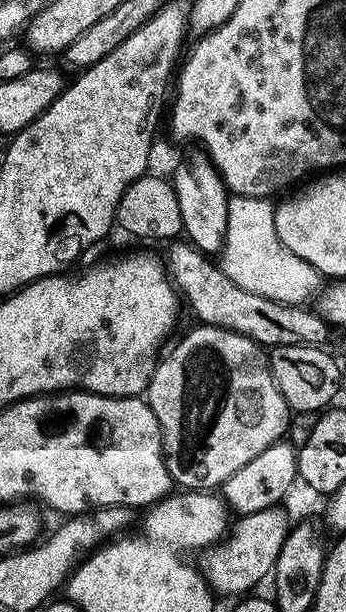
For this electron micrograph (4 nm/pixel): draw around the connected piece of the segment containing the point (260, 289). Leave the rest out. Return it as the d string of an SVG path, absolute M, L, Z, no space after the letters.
M232 197L227 204L227 231L221 251L221 268L233 284L269 300L304 305L319 293L323 281L319 270L301 260L277 236L275 206L265 198Z

